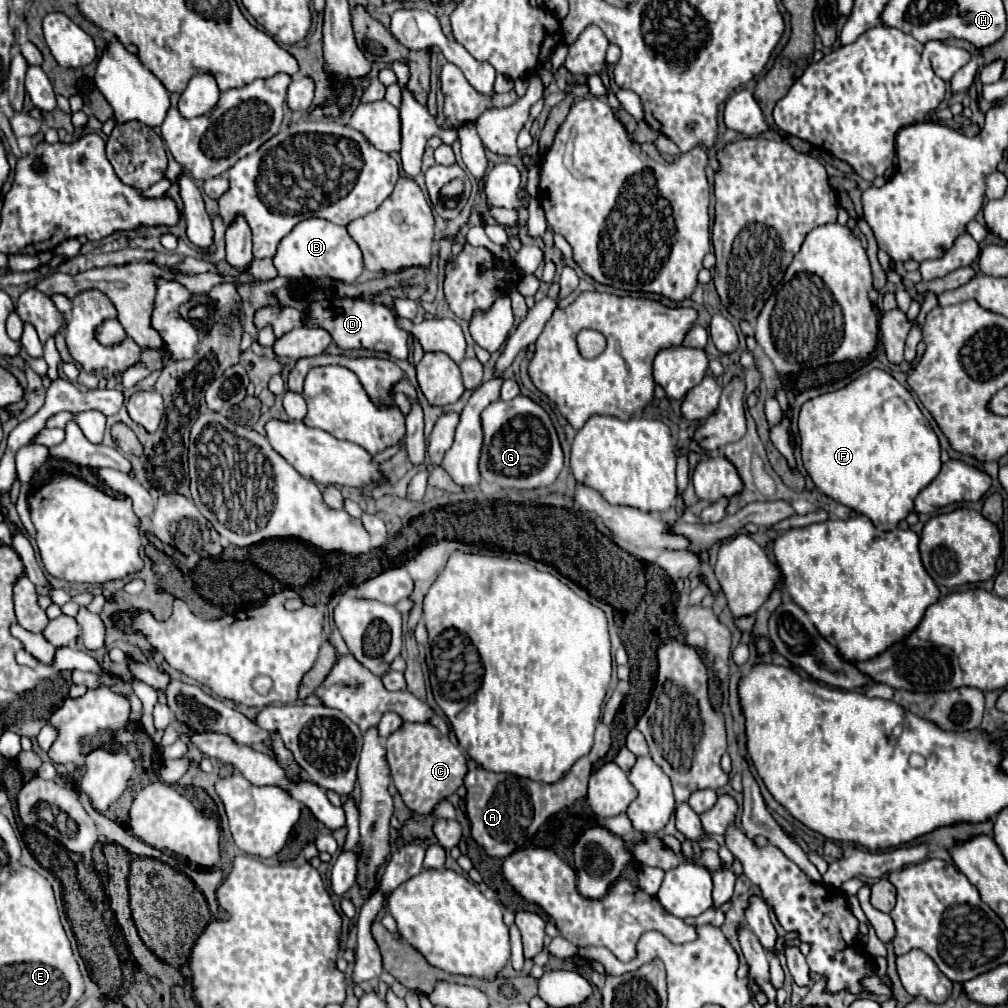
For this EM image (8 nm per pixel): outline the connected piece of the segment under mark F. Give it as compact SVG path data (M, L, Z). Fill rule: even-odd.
M869 370L851 384L807 400L799 412L801 458L815 486L831 500L867 516L877 528L893 530L913 510L915 496L941 470L939 440L905 386L883 370Z

